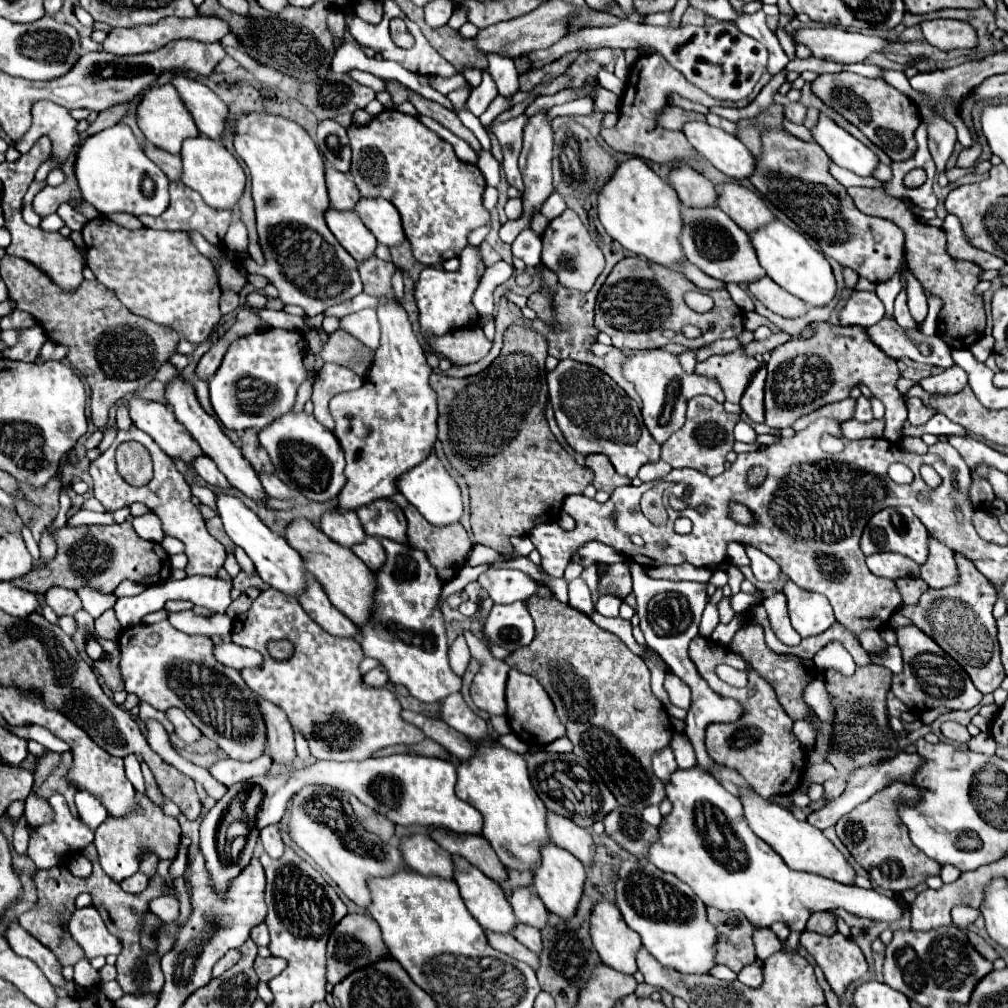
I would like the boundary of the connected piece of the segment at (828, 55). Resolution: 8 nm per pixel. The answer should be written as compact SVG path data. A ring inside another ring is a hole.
M802 27L792 31L792 41L806 45L812 51L812 57L840 63L864 61L870 53L888 45L882 37L850 33L838 27Z

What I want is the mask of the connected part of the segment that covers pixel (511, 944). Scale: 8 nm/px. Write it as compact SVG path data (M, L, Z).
M486 931L486 937L488 937L488 943L494 949L498 949L498 951L502 951L502 953L518 959L518 961L528 963L532 969L538 967L538 955L532 953L532 951L528 951L528 947L524 947L512 935L506 935L506 933L502 935L502 933L494 933L494 931Z

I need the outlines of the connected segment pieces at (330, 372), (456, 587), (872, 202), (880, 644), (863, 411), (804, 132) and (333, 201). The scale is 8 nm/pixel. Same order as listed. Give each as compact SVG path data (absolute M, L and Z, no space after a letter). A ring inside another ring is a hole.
M324 363L324 367L318 373L318 379L314 381L314 393L312 393L316 419L332 431L334 419L328 411L330 399L338 393L360 389L362 385L364 385L364 379L360 379L354 371L350 371L342 365L336 365L336 363Z
M488 561L488 563L484 563L484 565L480 565L477 568L466 566L460 569L454 579L444 584L442 595L440 596L440 605L449 595L464 589L468 583L476 581L482 571L486 571L488 565L492 565L492 563L496 563L496 561Z
M848 187L848 195L854 199L856 207L864 215L882 217L894 221L906 235L906 257L908 257L908 271L922 283L924 289L932 291L934 295L942 297L944 307L938 319L938 335L952 347L952 349L968 349L974 341L978 341L986 327L984 317L984 303L982 297L974 295L974 287L978 285L978 275L982 273L980 267L974 263L956 261L944 251L944 231L938 227L922 225L906 207L902 199L894 199L884 193L884 189L868 189L868 187Z
M866 629L866 631L862 631L858 639L860 639L862 647L864 647L868 653L872 653L872 655L880 655L882 649L886 647L886 643L880 639L880 635L878 635L876 629Z
M862 395L858 401L856 401L854 419L862 421L862 423L868 423L868 421L872 421L872 409L870 409L870 401L868 401L864 395Z
M784 119L782 125L784 125L784 129L786 129L790 135L800 137L800 139L804 139L804 141L812 141L812 135L810 135L810 131L808 131L804 125L796 125L796 123L788 121L788 119Z
M326 165L326 187L330 205L338 211L350 211L360 201L360 191L350 179L350 175L336 171L332 165Z

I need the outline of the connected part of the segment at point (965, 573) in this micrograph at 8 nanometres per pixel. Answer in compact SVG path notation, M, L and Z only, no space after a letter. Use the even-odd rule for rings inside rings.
M956 553L956 565L958 565L958 583L944 589L926 589L920 595L920 601L916 605L900 605L896 611L902 613L906 619L910 619L920 631L924 631L928 637L932 637L954 661L958 661L964 671L970 675L972 683L980 693L992 693L1000 687L1004 675L1002 661L1000 661L1000 645L996 639L996 619L992 617L992 607L996 603L996 589L990 579L986 579L976 565L962 553Z

